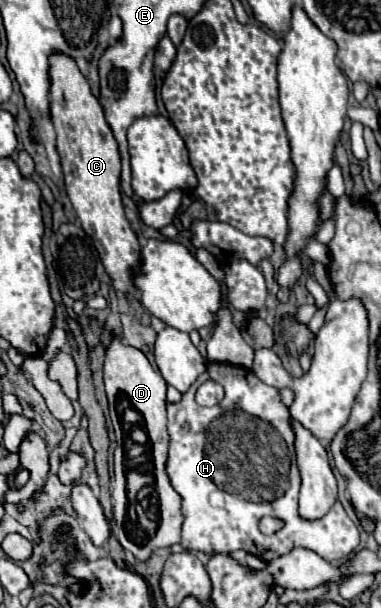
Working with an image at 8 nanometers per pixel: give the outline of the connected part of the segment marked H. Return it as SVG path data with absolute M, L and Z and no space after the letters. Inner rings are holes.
M210 362L208 370L200 374L200 378L190 386L190 390L182 396L178 404L168 404L168 432L170 432L170 452L166 472L174 490L182 496L182 542L180 546L188 552L232 552L246 550L262 558L264 562L272 562L282 554L288 554L292 548L308 548L328 562L342 562L348 558L360 544L360 534L356 524L348 518L342 504L336 502L334 508L316 522L302 520L298 514L298 490L300 490L300 474L294 452L294 430L290 424L290 412L282 402L282 394L278 388L266 386L258 376L242 366L232 366L224 362ZM206 380L218 380L226 396L214 408L198 406L194 394L198 386ZM214 494L220 494L216 500ZM262 516L276 516L284 520L284 528L272 536L260 532L258 522Z

